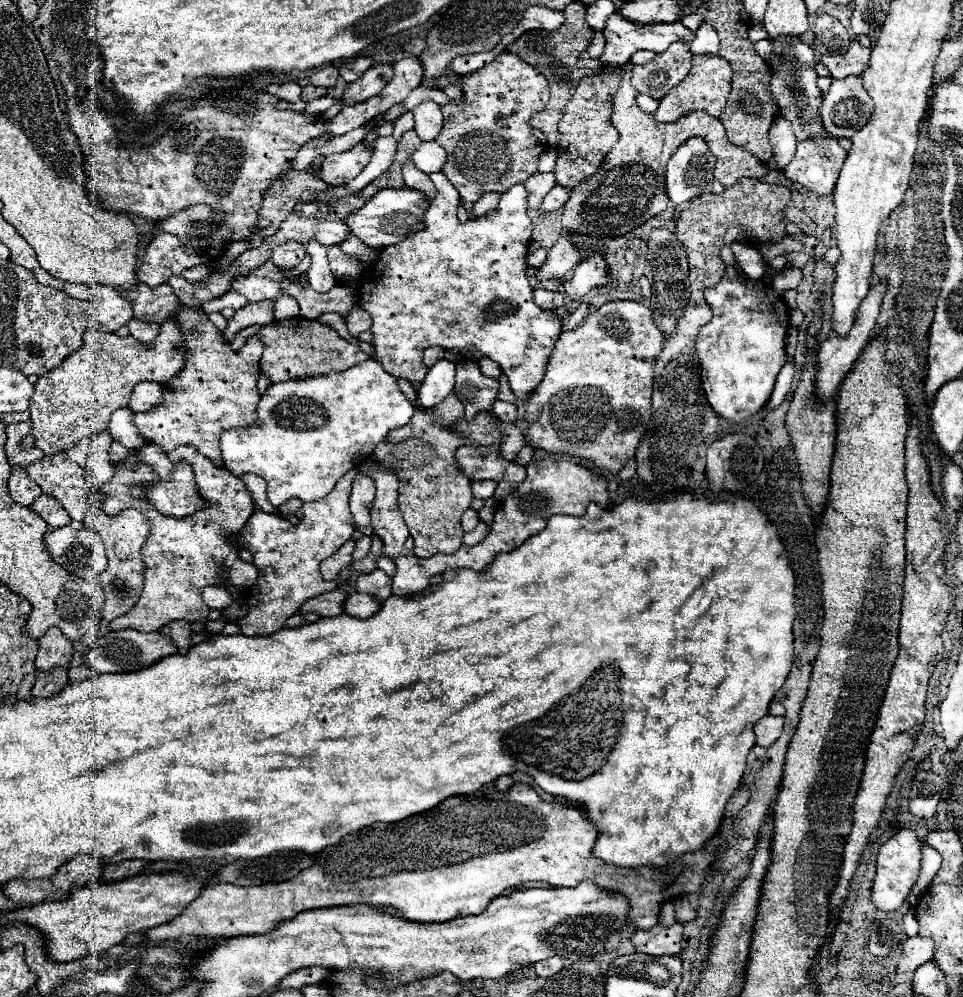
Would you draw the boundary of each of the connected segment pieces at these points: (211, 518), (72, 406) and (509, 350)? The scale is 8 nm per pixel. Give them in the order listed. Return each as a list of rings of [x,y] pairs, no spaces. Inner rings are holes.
[[[115,442],[109,446],[109,460],[115,466],[115,474],[109,482],[105,482],[101,488],[95,488],[101,494],[107,494],[103,498],[103,510],[109,516],[115,516],[117,512],[133,506],[139,508],[149,520],[151,520],[151,534],[143,548],[143,562],[147,566],[145,570],[145,586],[141,592],[139,602],[123,616],[115,618],[111,622],[111,630],[141,630],[141,632],[157,632],[161,626],[165,626],[171,620],[185,620],[185,622],[207,622],[209,620],[209,606],[203,604],[201,590],[207,584],[223,584],[219,578],[219,572],[223,566],[227,568],[229,582],[239,588],[249,588],[257,582],[257,568],[253,564],[247,564],[239,558],[237,546],[229,546],[229,538],[239,532],[239,528],[247,522],[247,518],[255,512],[255,500],[245,488],[245,484],[233,476],[231,472],[225,472],[223,468],[215,466],[207,456],[197,452],[193,446],[179,446],[171,452],[171,462],[185,462],[195,472],[195,484],[199,488],[199,496],[205,498],[205,508],[193,512],[185,518],[171,518],[161,516],[151,504],[147,504],[145,498],[135,498],[129,494],[129,486],[137,482],[137,478],[157,478],[157,474],[149,468],[149,464],[139,462],[135,468],[125,468],[123,460],[133,450],[125,448],[123,444]]]
[[[165,320],[151,344],[141,344],[133,336],[119,338],[117,334],[87,330],[81,348],[37,380],[29,404],[29,420],[31,424],[51,424],[51,438],[57,438],[57,452],[65,452],[81,438],[103,432],[109,416],[129,404],[135,384],[143,380],[169,382],[185,366],[183,346],[185,340],[175,320]]]
[[[437,172],[429,175],[433,184],[437,186],[437,192],[435,198],[431,200],[431,206],[429,210],[425,212],[425,228],[421,232],[417,232],[415,236],[409,236],[389,248],[383,248],[383,252],[379,254],[379,260],[373,262],[373,266],[369,266],[363,274],[363,280],[361,280],[361,306],[371,314],[373,318],[373,324],[371,324],[371,334],[373,334],[373,348],[375,348],[375,360],[383,364],[385,372],[391,374],[393,378],[405,378],[411,382],[413,388],[419,388],[421,382],[423,382],[428,368],[423,363],[423,350],[429,348],[429,346],[441,346],[445,350],[453,348],[453,350],[459,350],[465,358],[491,358],[493,362],[497,362],[503,372],[507,372],[509,376],[509,382],[511,382],[511,388],[513,392],[519,396],[519,398],[527,398],[537,386],[539,382],[543,380],[543,374],[545,374],[545,368],[547,368],[547,360],[551,356],[551,350],[555,346],[555,342],[559,340],[559,334],[561,334],[561,322],[557,320],[555,312],[545,312],[541,310],[535,302],[533,302],[533,288],[529,286],[529,280],[527,280],[527,274],[525,274],[525,256],[527,256],[527,250],[529,250],[529,244],[531,244],[531,232],[533,232],[533,222],[531,218],[527,216],[527,192],[525,192],[525,186],[523,184],[517,184],[513,188],[509,188],[497,208],[493,212],[489,212],[489,216],[481,216],[481,218],[471,218],[467,222],[459,222],[457,218],[457,206],[459,206],[459,192],[455,190],[455,186],[449,182],[442,172]]]

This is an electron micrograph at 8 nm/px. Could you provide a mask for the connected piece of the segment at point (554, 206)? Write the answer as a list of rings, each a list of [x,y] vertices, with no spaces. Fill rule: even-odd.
[[[555,186],[547,196],[545,196],[545,200],[543,200],[543,204],[541,204],[541,208],[545,210],[545,212],[553,212],[553,210],[559,210],[559,208],[563,208],[565,206],[565,202],[569,200],[569,194],[571,194],[571,190],[565,190],[563,186]]]

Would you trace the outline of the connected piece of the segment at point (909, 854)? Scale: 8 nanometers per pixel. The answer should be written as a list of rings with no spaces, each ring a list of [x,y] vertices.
[[[903,828],[897,834],[893,834],[879,850],[877,856],[877,876],[873,882],[873,904],[879,910],[891,912],[891,910],[899,910],[901,904],[907,900],[907,896],[911,894],[917,878],[919,878],[919,868],[921,868],[921,848],[923,842],[917,838],[915,830],[911,828]]]

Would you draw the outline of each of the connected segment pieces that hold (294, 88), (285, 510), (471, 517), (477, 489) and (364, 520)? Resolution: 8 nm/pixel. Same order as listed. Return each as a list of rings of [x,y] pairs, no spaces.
[[[283,82],[283,84],[269,84],[267,92],[287,100],[287,102],[297,102],[301,98],[301,86],[297,82]]]
[[[293,498],[293,500],[287,500],[285,504],[281,504],[281,508],[279,508],[279,512],[283,514],[283,518],[287,518],[287,520],[295,520],[295,514],[297,514],[297,510],[301,508],[301,500],[297,500],[297,498]]]
[[[469,508],[469,510],[463,514],[461,526],[463,526],[463,530],[465,530],[465,532],[471,532],[471,530],[475,530],[477,522],[479,522],[479,514],[477,514],[475,510],[471,510],[471,508]]]
[[[475,480],[473,482],[473,496],[483,498],[483,500],[491,498],[495,492],[495,486],[497,486],[497,482],[493,482],[493,480]]]
[[[357,474],[351,492],[351,514],[355,518],[357,530],[367,536],[373,536],[373,528],[369,526],[369,510],[375,498],[375,484],[367,474]]]

